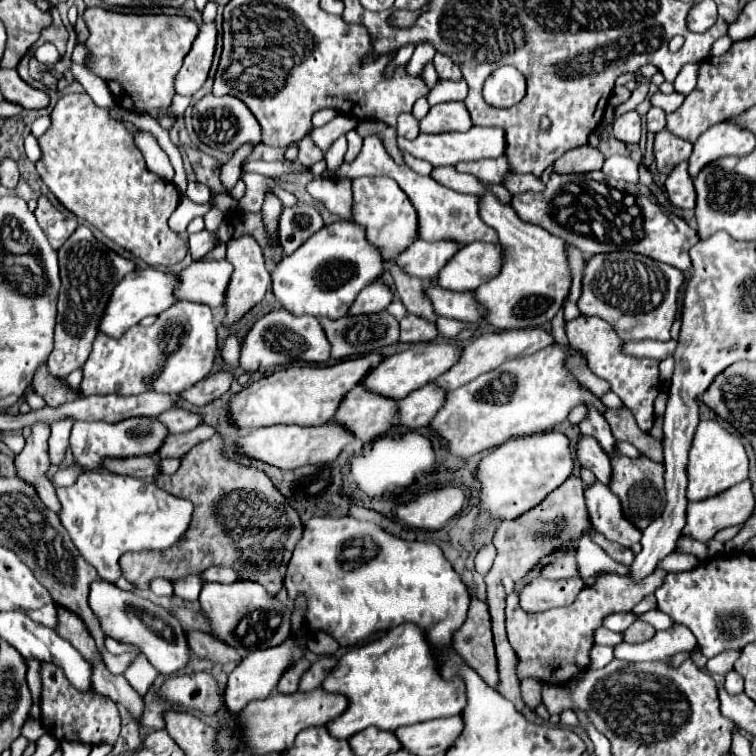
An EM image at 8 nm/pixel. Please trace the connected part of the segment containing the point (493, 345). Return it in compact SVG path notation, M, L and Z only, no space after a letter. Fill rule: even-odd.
M530 327L526 331L488 331L488 333L482 333L480 337L472 339L466 345L460 361L448 373L438 377L438 381L434 381L434 383L440 385L446 391L454 391L454 389L462 387L462 385L470 383L472 379L480 377L482 373L498 369L502 363L506 363L510 359L532 355L532 353L536 353L536 351L540 351L540 349L552 345L552 343L554 343L554 337L548 331L544 331L542 327Z

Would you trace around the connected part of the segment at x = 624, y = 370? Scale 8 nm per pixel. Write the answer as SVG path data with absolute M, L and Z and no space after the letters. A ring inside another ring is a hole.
M580 315L572 321L566 321L566 337L574 349L580 349L586 353L590 371L606 379L612 387L612 391L622 399L622 403L634 413L636 423L642 431L650 431L654 425L654 399L661 391L660 371L658 361L652 359L638 359L632 355L626 355L622 351L622 339L616 335L612 325L600 317L588 317Z

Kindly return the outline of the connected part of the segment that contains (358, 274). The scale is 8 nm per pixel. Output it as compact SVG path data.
M336 221L330 225L324 225L318 233L314 233L298 251L284 257L276 269L272 271L272 291L280 305L288 309L294 315L314 315L314 317L328 317L328 319L340 319L348 313L350 305L354 303L356 295L370 283L378 281L384 271L384 259L378 247L374 247L368 239L362 227L358 223L348 221Z

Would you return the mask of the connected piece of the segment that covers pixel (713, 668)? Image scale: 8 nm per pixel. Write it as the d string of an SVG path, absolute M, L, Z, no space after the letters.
M726 651L716 655L714 659L710 659L710 673L726 675L728 671L732 671L734 661L738 659L740 651Z

